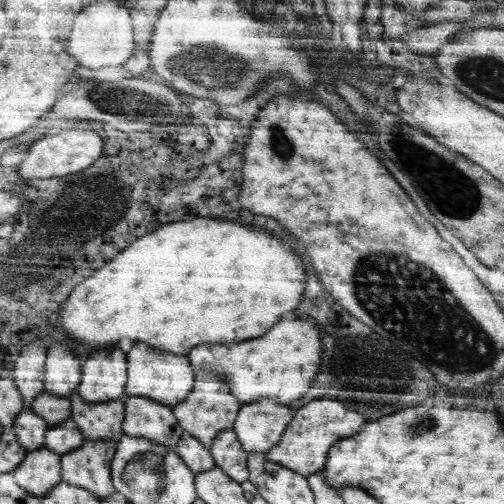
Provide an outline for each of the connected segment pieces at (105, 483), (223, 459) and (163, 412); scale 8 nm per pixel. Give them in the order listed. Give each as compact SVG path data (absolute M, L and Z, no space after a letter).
M85 440L76 451L61 455L61 476L66 484L85 489L98 498L115 494L111 479L111 462L116 440Z
M232 428L218 432L209 450L215 460L216 467L223 469L239 483L248 480L247 452L238 442Z
M138 396L123 397L126 436L148 438L162 446L177 450L176 444L184 429L173 408L158 401Z

